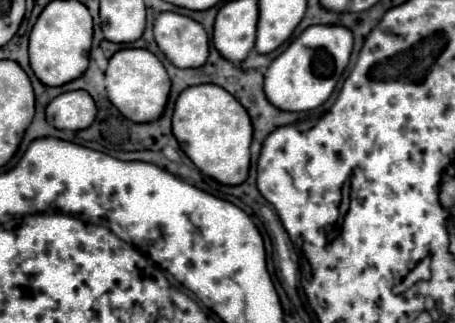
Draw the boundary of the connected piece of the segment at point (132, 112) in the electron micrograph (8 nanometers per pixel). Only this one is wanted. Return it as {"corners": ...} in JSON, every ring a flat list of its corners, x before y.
{"corners":[[123,48,117,50,107,66,105,72,105,86,107,86,107,96,111,104,127,118,133,122,149,122,153,118,159,118,163,114,167,96,169,96,169,76,159,58,141,48]]}

